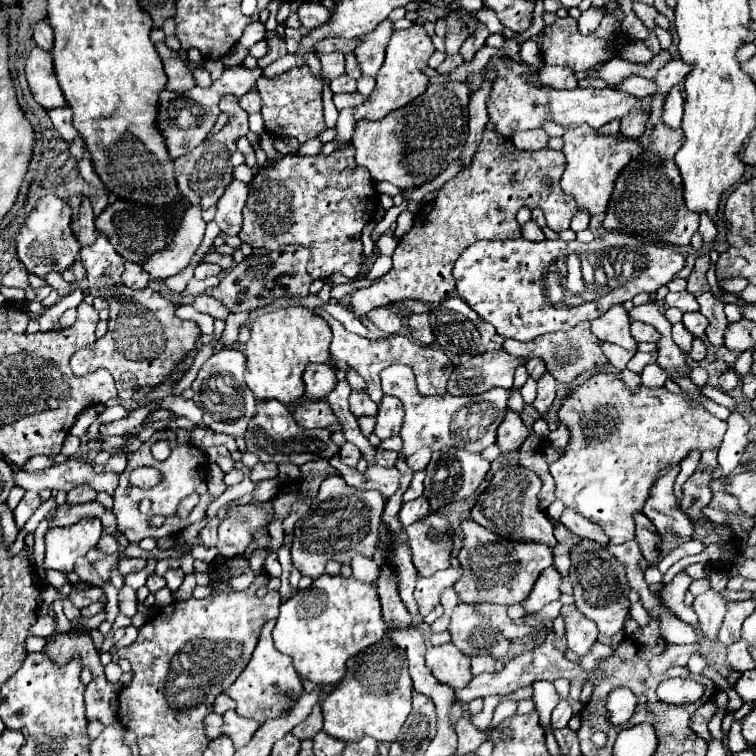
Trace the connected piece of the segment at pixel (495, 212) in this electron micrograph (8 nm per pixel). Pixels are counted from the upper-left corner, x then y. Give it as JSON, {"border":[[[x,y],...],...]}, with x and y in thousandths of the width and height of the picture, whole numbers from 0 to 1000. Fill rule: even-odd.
{"border":[[[640,172],[640,183],[638,190],[632,193],[630,209],[624,214],[624,220],[619,225],[611,225],[601,238],[595,238],[571,267],[566,267],[563,272],[558,272],[550,280],[548,288],[548,299],[540,310],[534,310],[526,317],[526,328],[519,339],[519,357],[513,362],[508,362],[505,368],[500,368],[492,378],[487,381],[476,381],[466,389],[466,407],[471,418],[481,418],[489,410],[500,407],[500,405],[511,405],[519,399],[529,399],[534,394],[548,394],[563,402],[579,402],[590,394],[598,392],[598,386],[603,384],[601,376],[601,365],[598,365],[598,354],[601,347],[606,344],[608,333],[614,333],[614,328],[619,328],[622,323],[627,323],[630,317],[683,317],[688,315],[688,296],[683,294],[683,280],[696,272],[696,275],[717,275],[722,280],[722,294],[733,307],[743,307],[754,302],[754,291],[759,288],[759,283],[765,280],[762,267],[749,259],[741,249],[741,233],[746,228],[746,204],[728,198],[728,196],[717,196],[709,201],[698,201],[698,198],[685,198],[672,183],[661,180],[653,172]],[[725,235],[730,241],[730,246],[720,246],[717,238]]]}

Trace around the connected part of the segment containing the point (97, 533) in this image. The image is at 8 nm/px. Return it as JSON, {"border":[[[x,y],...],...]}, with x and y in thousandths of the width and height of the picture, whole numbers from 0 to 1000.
{"border":[[[106,688],[90,698],[66,698],[58,706],[61,717],[61,751],[95,757],[98,741],[114,735],[135,709],[132,688]]]}

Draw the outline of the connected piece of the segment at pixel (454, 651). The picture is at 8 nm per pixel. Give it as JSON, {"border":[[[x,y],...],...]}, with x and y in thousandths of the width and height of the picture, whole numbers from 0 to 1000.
{"border":[[[601,852],[566,857],[563,881],[582,905],[593,905],[598,910],[614,910],[624,899],[622,870],[614,868]]]}

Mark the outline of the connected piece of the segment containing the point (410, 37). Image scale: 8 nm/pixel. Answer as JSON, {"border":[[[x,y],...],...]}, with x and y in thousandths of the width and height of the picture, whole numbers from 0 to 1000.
{"border":[[[545,34],[542,40],[526,40],[513,58],[508,85],[503,95],[497,98],[495,122],[484,130],[479,140],[466,146],[468,161],[471,159],[505,159],[508,153],[513,153],[513,148],[526,146],[537,140],[540,135],[545,135],[550,127],[556,127],[566,114],[566,103],[556,95],[556,90],[566,85],[566,77],[571,74],[571,69],[574,69],[574,61],[558,34]]]}

